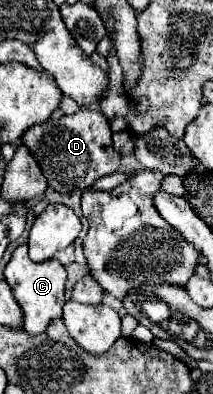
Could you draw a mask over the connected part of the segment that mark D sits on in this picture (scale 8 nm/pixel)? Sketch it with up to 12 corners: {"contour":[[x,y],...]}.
{"contour":[[89,108],[27,128],[47,184],[89,190],[117,172],[107,118]]}

